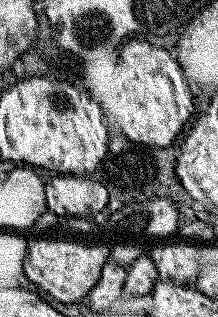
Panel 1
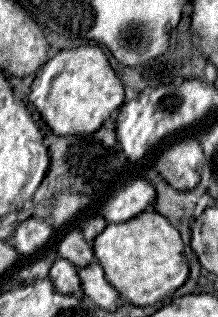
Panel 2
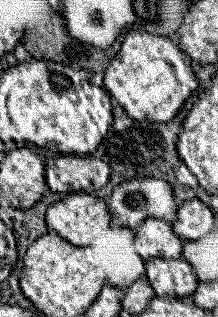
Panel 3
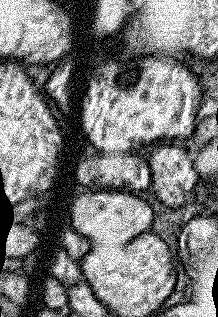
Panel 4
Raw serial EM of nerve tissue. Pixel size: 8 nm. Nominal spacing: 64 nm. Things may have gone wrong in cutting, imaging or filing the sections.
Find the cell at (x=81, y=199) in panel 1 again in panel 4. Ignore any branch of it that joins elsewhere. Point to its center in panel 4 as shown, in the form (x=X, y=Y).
(x=130, y=172)

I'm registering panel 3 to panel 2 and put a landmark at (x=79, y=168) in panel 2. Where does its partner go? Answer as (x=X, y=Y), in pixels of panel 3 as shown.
(x=148, y=153)

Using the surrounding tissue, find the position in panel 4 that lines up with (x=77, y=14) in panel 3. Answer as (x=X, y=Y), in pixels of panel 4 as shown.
(x=108, y=12)

